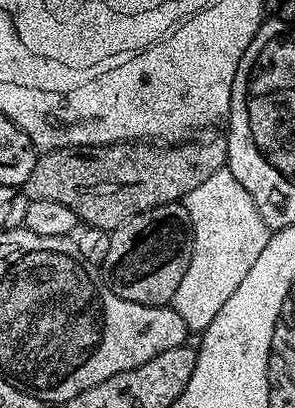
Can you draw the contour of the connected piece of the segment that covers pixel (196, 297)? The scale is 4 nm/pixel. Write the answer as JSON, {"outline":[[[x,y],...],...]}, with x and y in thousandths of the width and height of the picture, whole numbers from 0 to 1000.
{"outline":[[[766,414],[681,444],[634,478],[627,505],[654,551],[654,620],[576,750],[627,787],[637,814],[681,816],[749,767],[749,748],[790,728],[803,699],[817,699],[831,669],[844,669],[858,640],[871,640],[885,610],[919,588],[925,566],[898,551],[844,463]]]}

